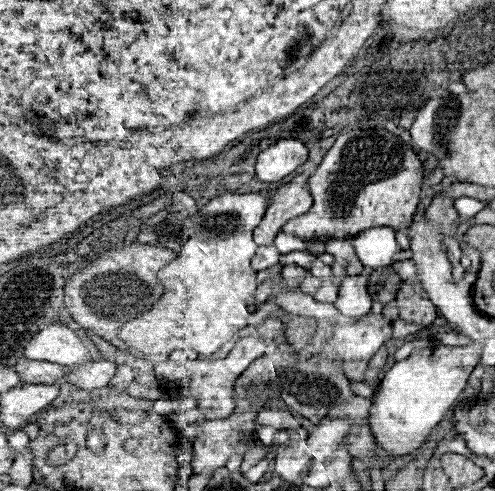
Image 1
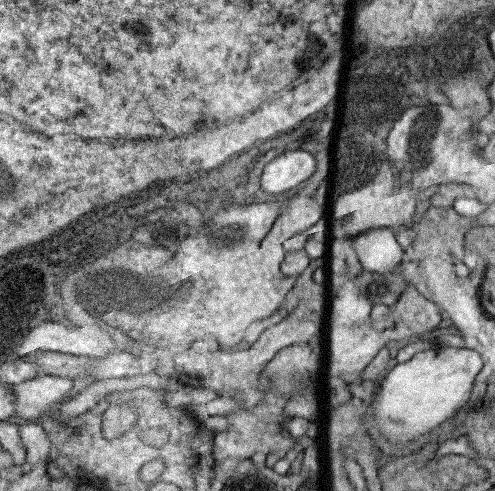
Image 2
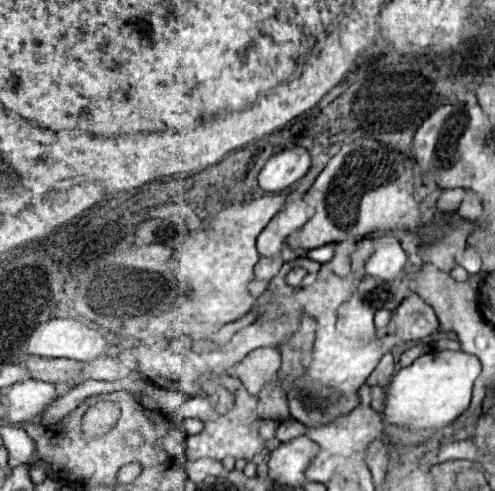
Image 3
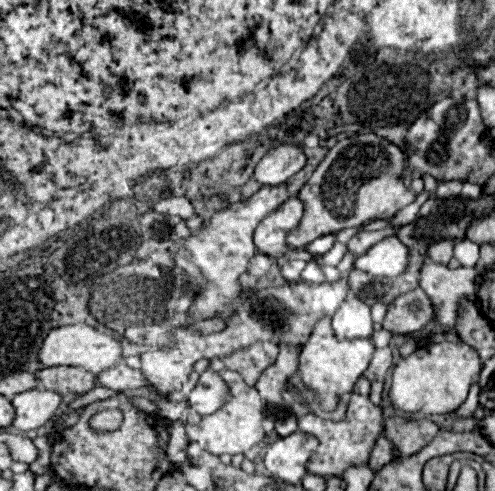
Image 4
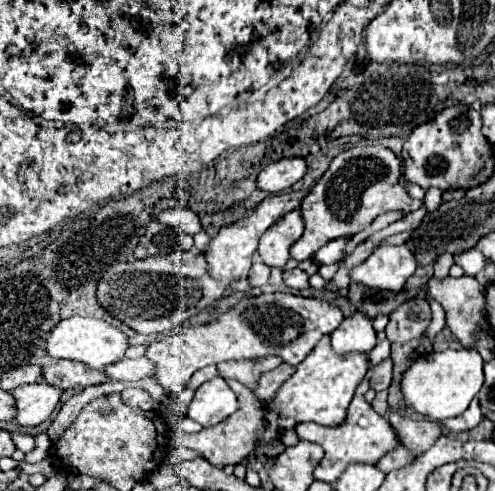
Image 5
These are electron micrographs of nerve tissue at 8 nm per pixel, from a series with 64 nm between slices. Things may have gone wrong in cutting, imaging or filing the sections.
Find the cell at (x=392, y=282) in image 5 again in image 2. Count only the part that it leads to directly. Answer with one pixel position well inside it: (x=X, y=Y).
(x=379, y=250)

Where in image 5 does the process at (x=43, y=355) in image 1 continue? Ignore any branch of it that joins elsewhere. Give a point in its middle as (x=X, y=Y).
(x=89, y=340)

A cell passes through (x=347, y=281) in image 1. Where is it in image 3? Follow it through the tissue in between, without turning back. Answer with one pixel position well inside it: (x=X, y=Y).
(x=355, y=320)

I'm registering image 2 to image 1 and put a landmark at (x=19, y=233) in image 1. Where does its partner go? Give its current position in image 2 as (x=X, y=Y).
(x=9, y=231)

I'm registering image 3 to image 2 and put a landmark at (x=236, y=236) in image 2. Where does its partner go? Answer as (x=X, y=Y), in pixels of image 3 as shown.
(x=233, y=231)

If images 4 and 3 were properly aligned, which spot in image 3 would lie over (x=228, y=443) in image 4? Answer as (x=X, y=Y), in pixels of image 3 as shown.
(x=231, y=450)

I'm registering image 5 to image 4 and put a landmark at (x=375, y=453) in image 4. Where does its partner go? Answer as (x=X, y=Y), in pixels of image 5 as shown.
(x=378, y=460)

